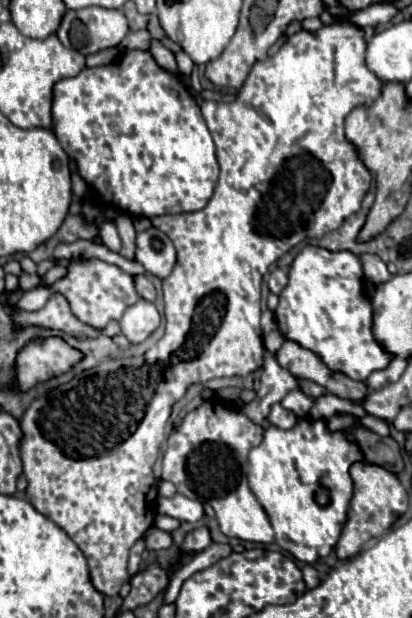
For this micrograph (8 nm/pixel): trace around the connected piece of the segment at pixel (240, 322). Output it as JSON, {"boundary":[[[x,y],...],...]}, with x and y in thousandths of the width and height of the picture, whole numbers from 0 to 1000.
{"boundary":[[[813,26],[808,39],[784,39],[784,45],[774,45],[769,52],[721,52],[711,58],[697,61],[697,68],[682,74],[682,81],[638,97],[624,100],[604,120],[604,126],[595,129],[585,149],[575,152],[570,165],[522,165],[522,162],[493,162],[488,165],[488,184],[502,197],[502,207],[517,220],[522,239],[527,239],[527,259],[532,259],[532,272],[536,272],[536,285],[527,291],[522,311],[512,317],[512,324],[502,327],[498,337],[478,340],[478,343],[439,343],[439,346],[400,346],[400,350],[376,350],[367,353],[371,366],[381,366],[386,372],[396,372],[425,405],[430,405],[430,427],[420,434],[420,440],[396,450],[396,485],[400,485],[400,540],[396,547],[367,563],[367,570],[357,570],[347,576],[347,583],[367,586],[367,589],[391,589],[396,583],[415,583],[415,592],[405,602],[396,602],[396,615],[381,621],[381,631],[371,634],[367,647],[352,654],[352,673],[342,680],[342,654],[318,654],[318,650],[342,650],[342,647],[308,647],[308,631],[294,625],[274,625],[274,628],[255,628],[255,602],[250,602],[250,589],[221,595],[221,599],[201,599],[197,605],[177,608],[167,618],[119,631],[109,641],[85,641],[70,654],[70,660],[56,667],[56,676],[46,683],[51,689],[51,718],[46,718],[46,731],[51,731],[51,748],[56,748],[56,767],[70,780],[61,803],[66,809],[75,809],[80,822],[90,822],[100,832],[109,832],[114,838],[124,838],[148,858],[163,861],[163,867],[197,887],[197,893],[211,903],[216,913],[216,939],[226,945],[226,951],[255,964],[284,964],[294,948],[308,942],[313,926],[308,926],[308,903],[313,903],[313,890],[318,883],[371,851],[376,835],[381,835],[381,780],[371,770],[371,751],[386,738],[386,725],[400,712],[400,686],[415,673],[420,654],[434,650],[454,628],[464,621],[498,621],[517,612],[536,612],[536,608],[595,608],[614,599],[624,599],[633,592],[633,576],[638,576],[638,544],[633,544],[633,531],[629,531],[629,511],[633,511],[633,453],[638,443],[653,437],[653,427],[672,424],[672,417],[682,417],[682,411],[692,411],[697,405],[706,405],[716,395],[735,392],[740,385],[774,385],[813,369],[823,369],[833,362],[833,356],[842,356],[852,346],[862,346],[876,337],[876,327],[891,314],[891,307],[900,304],[905,294],[905,282],[886,272],[881,259],[867,249],[867,239],[837,223],[837,210],[833,210],[833,194],[837,188],[867,175],[867,172],[900,172],[915,155],[930,149],[930,133],[891,110],[886,104],[886,81],[891,81],[891,68],[886,68],[886,52],[881,45],[871,45],[867,39],[857,39],[847,29],[837,26]]]}

